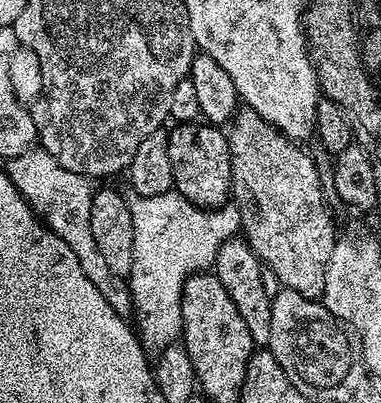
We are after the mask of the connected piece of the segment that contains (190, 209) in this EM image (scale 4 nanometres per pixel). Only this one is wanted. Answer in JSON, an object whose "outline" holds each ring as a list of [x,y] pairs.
{"outline":[[[171,190],[164,194],[156,194],[154,200],[154,238],[144,238],[142,228],[142,208],[129,206],[134,227],[132,252],[132,270],[127,279],[130,300],[134,306],[135,329],[142,348],[150,354],[159,354],[170,344],[175,343],[182,334],[182,282],[183,278],[193,272],[209,269],[216,258],[216,250],[224,246],[224,242],[237,237],[241,229],[241,214],[238,205],[227,202],[218,208],[198,208],[184,198],[178,191]]]}

